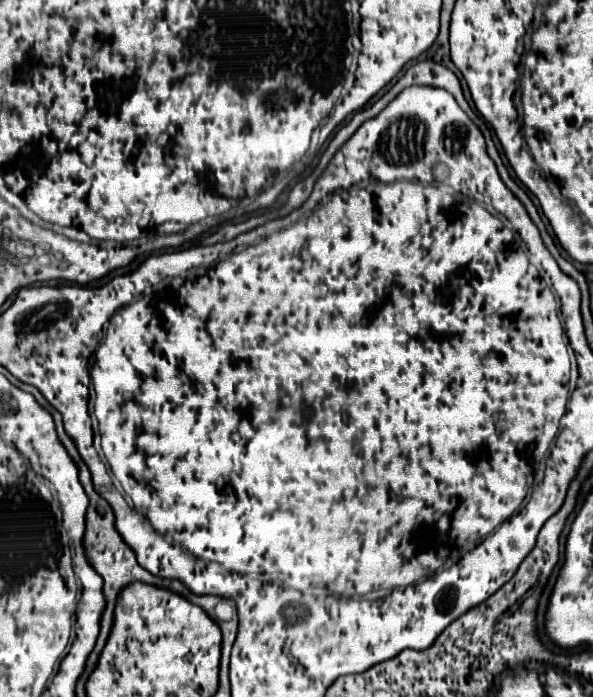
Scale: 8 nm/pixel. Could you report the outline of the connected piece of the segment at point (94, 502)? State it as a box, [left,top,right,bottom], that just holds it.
[75,456,223,620]

